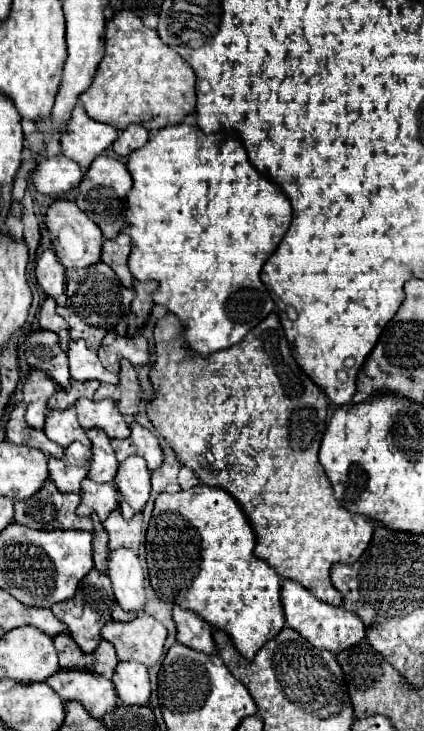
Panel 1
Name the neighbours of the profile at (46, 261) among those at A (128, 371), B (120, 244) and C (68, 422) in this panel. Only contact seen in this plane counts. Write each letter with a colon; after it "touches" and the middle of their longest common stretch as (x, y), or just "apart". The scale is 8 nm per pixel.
A: apart
B: apart
C: apart

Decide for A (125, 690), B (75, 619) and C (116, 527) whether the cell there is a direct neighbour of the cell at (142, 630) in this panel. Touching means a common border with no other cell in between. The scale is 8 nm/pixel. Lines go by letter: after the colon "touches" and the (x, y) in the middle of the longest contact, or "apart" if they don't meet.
A: touches (136, 661)
B: touches (113, 621)
C: apart

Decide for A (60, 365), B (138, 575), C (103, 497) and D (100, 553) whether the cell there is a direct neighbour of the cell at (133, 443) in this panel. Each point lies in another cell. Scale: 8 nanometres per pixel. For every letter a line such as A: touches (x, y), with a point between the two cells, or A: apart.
A: apart
B: apart
C: apart
D: apart

